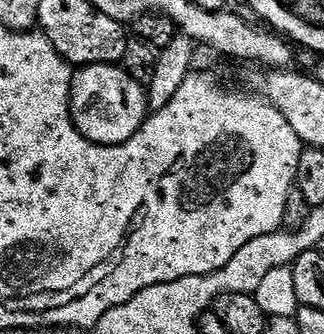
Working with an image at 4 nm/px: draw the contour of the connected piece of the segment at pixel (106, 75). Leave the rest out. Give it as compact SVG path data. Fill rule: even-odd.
M87 64L73 73L69 109L83 138L110 148L127 142L150 115L147 88L115 64Z

